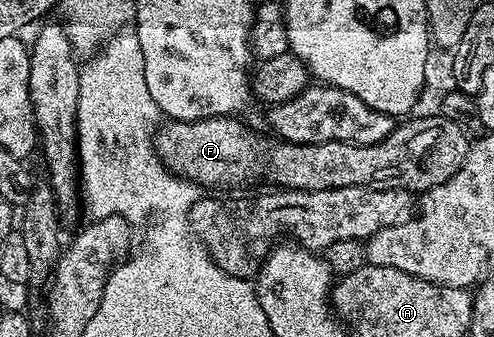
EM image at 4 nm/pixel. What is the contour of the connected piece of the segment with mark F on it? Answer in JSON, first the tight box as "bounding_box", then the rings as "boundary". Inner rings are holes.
{"bounding_box":[155,114,471,194],"boundary":[[[434,114],[434,116],[421,116],[418,120],[414,118],[406,119],[404,122],[398,123],[392,134],[371,146],[359,146],[358,144],[348,144],[347,142],[327,142],[326,144],[287,144],[284,142],[276,142],[277,144],[269,144],[265,148],[265,144],[248,128],[245,124],[240,124],[242,121],[237,118],[230,118],[227,116],[220,116],[219,118],[209,118],[207,120],[196,120],[195,122],[187,122],[186,120],[169,120],[162,123],[158,127],[155,137],[155,147],[165,162],[165,167],[170,172],[189,180],[192,184],[205,188],[237,188],[240,184],[253,184],[261,175],[264,174],[267,179],[281,190],[292,190],[294,192],[314,192],[315,190],[331,190],[332,188],[346,188],[347,186],[359,186],[360,188],[394,188],[395,190],[407,190],[414,194],[424,194],[429,189],[439,186],[443,182],[447,182],[449,178],[454,176],[463,166],[467,154],[469,153],[469,146],[471,143],[470,133],[461,128],[455,122],[451,122],[446,116]]]}

